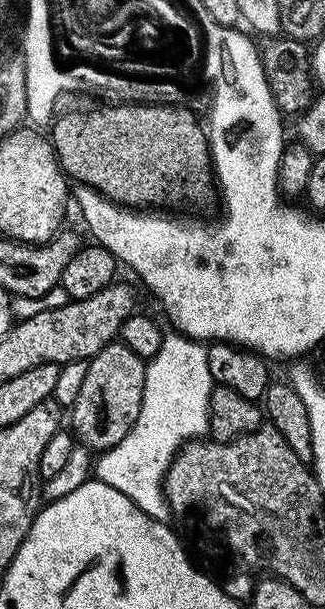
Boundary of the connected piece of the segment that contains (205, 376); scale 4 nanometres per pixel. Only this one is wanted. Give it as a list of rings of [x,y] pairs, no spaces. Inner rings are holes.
[[[171,329],[166,332],[152,359],[146,360],[145,393],[141,401],[141,413],[133,425],[133,429],[113,449],[102,452],[94,460],[93,475],[98,482],[117,489],[117,493],[124,495],[133,505],[137,505],[149,517],[163,521],[168,518],[169,508],[167,499],[163,495],[163,478],[179,448],[192,439],[198,439],[208,434],[209,425],[209,397],[212,382],[209,373],[209,357],[206,346],[200,340],[191,339],[179,331]]]

